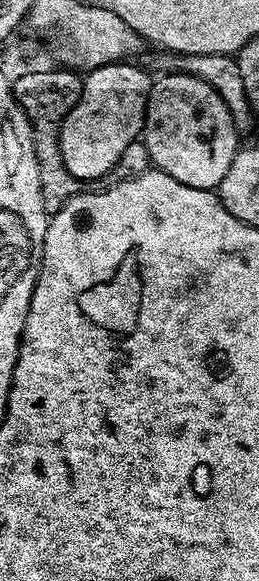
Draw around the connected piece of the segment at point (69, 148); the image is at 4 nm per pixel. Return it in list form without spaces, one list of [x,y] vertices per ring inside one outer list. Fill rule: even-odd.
[[[132,61],[112,62],[88,71],[81,84],[81,95],[61,125],[61,155],[71,176],[88,184],[108,176],[119,156],[142,137],[145,109],[154,79],[150,71]]]

